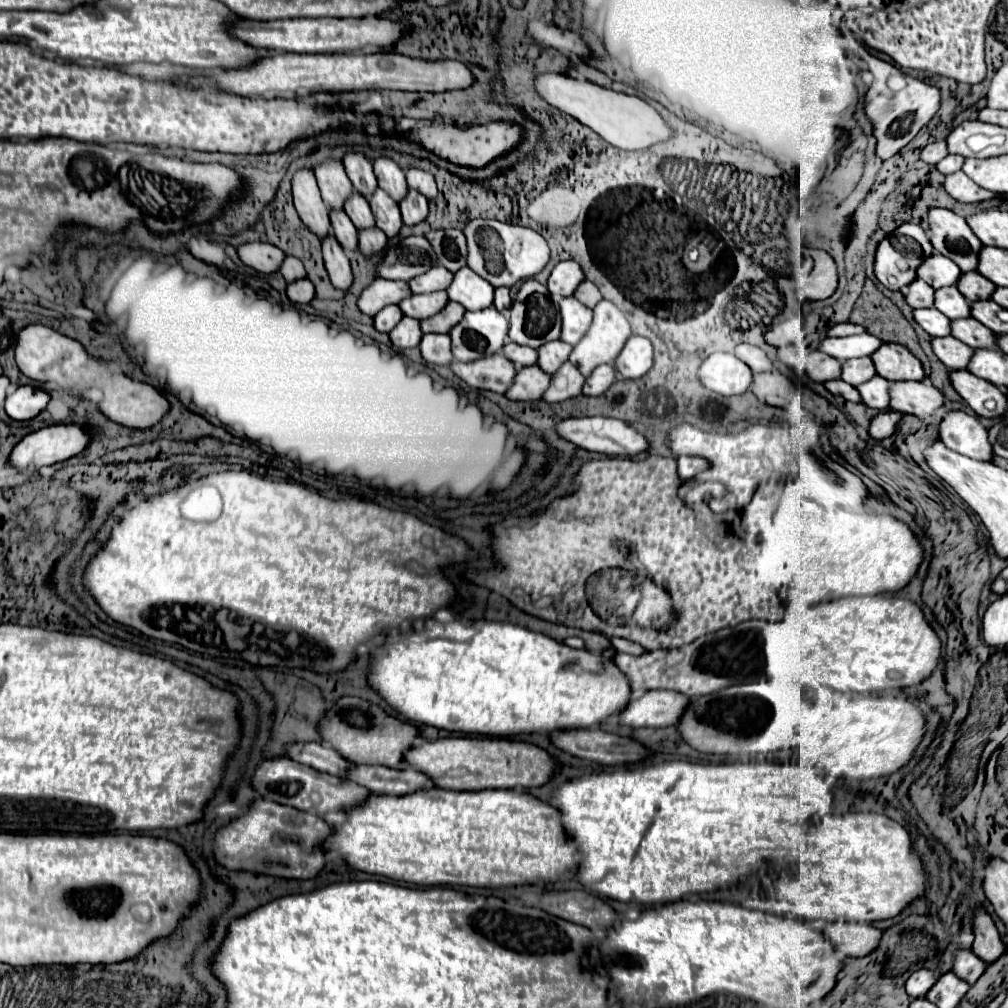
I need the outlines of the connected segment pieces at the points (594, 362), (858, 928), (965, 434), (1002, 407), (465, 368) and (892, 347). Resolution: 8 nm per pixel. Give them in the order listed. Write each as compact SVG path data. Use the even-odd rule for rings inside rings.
M602 299L594 307L594 319L588 333L574 345L568 361L588 377L598 365L612 363L630 335L630 325L624 313L614 303Z
M836 921L836 923L828 923L822 929L822 933L838 953L846 957L862 957L876 947L882 931L872 925Z
M950 409L942 415L938 423L938 439L952 451L962 453L972 459L990 461L990 443L986 427L972 415Z
M966 369L960 371L950 371L948 379L952 383L952 387L956 389L956 393L964 399L964 403L982 417L998 417L1006 411L1006 395L1002 391L998 391L994 385L990 385L988 381L972 375ZM986 401L994 401L996 409L986 409Z
M502 353L480 357L468 363L452 361L448 367L466 385L474 389L488 389L494 393L504 393L510 387L510 381L516 373L516 367Z
M884 343L870 355L876 373L888 381L922 381L924 369L914 355L896 343Z

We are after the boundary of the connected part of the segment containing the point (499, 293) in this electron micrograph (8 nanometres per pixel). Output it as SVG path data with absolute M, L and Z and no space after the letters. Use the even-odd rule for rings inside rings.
M498 287L498 289L494 291L494 307L496 307L498 311L504 311L504 309L510 307L510 303L512 303L512 299L510 299L508 287Z

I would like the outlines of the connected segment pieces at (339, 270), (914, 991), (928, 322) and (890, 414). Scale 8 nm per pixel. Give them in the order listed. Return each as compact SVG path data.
M328 233L326 237L322 237L322 253L324 253L324 263L330 275L330 281L334 283L334 287L346 291L352 283L352 271L350 271L348 257L340 247L338 239L334 237L334 233Z
M916 969L906 979L906 993L910 997L924 997L926 989L930 989L930 981L934 981L934 973L930 969Z
M912 309L912 319L932 337L950 335L950 319L938 313L938 309Z
M884 409L880 411L878 415L874 415L870 419L870 425L868 425L868 435L872 439L886 439L894 433L896 429L896 423L900 421L900 413L898 411L892 411L892 409Z

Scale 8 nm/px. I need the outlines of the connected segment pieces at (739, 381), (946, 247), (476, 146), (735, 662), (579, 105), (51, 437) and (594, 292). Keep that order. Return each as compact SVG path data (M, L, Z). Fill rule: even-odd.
M712 353L698 369L702 387L718 395L740 395L750 389L750 367L732 353Z
M932 207L928 209L926 219L934 251L952 259L962 271L974 271L976 253L982 243L978 241L978 237L974 237L974 233L970 233L964 217L952 213L950 209Z
M434 121L430 127L424 127L420 131L408 133L410 139L422 143L428 151L434 151L440 157L446 157L460 165L470 167L484 167L494 157L510 151L518 139L520 139L520 127L508 125L508 123L488 123L488 125L476 125L476 127L458 127L458 125L446 125Z
M744 621L734 629L720 629L698 637L696 641L682 645L682 649L658 649L642 655L616 653L614 665L628 677L632 695L640 695L646 689L672 689L686 697L714 693L726 685L750 683L766 675L764 659L764 629L768 621Z
M542 73L534 77L534 89L540 99L544 99L548 105L560 109L562 113L574 117L582 125L596 131L602 139L606 139L610 145L620 149L646 149L654 143L666 141L670 137L670 127L664 123L664 119L640 97L630 97L624 93L616 93L610 89L604 89L596 83L584 81L584 79L572 79L568 75L556 75L556 73Z
M50 425L26 435L10 453L8 465L22 471L30 465L44 467L78 455L90 443L90 435L78 425Z
M582 281L582 283L578 285L578 289L574 291L574 297L576 297L582 305L586 305L586 307L590 307L590 309L602 299L598 287L596 287L594 283L590 283L590 281Z

